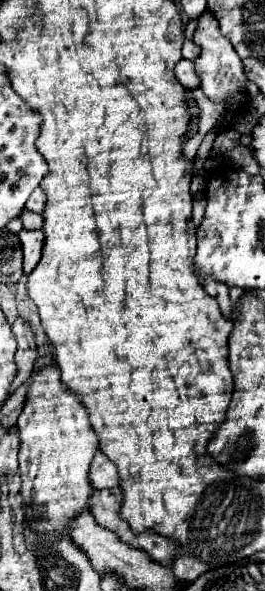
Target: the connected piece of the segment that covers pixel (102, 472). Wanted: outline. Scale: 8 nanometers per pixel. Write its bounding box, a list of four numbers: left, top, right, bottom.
[90,451,118,489]

